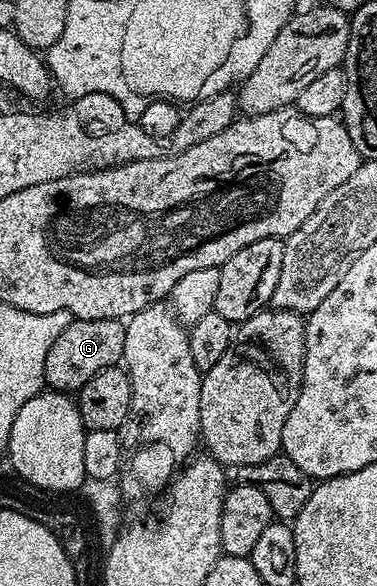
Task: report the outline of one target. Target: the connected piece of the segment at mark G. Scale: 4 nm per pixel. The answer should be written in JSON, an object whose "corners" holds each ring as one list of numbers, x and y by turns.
{"corners":[[92,319,91,321,71,320,68,327,52,343,48,359,44,359,46,385,54,391,78,391,92,375,105,369,113,369,122,361,126,326,121,320]]}

